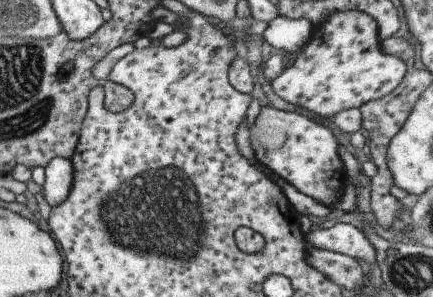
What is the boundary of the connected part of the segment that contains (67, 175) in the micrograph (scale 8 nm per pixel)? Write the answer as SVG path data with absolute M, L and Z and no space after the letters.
M54 158L45 169L47 180L43 185L43 195L50 207L63 204L73 188L75 167L72 160Z

